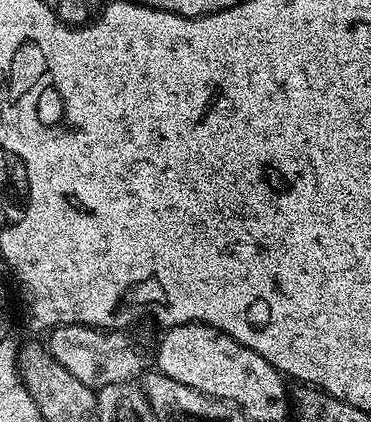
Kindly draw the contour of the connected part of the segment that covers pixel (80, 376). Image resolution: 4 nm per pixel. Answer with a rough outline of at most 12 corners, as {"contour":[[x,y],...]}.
{"contour":[[56,327],[47,349],[79,384],[129,382],[141,350],[128,333]]}

